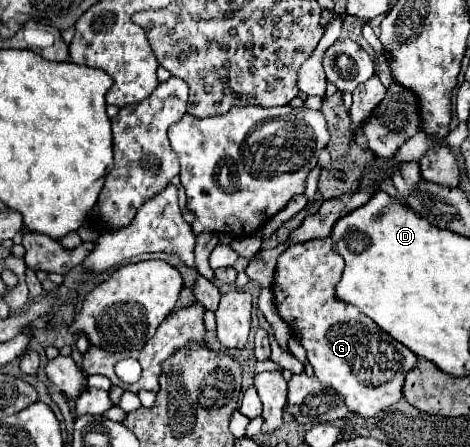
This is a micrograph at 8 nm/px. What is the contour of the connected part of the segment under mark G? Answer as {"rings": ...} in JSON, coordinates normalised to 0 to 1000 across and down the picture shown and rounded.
{"rings":[[[704,532],[619,546],[594,573],[581,658],[598,711],[623,734],[623,747],[653,783],[653,805],[670,841],[691,864],[717,872],[747,922],[785,935],[857,890],[857,850],[887,814],[887,796],[823,743],[815,747],[815,738],[789,711],[781,716],[760,685],[713,662],[713,640],[726,626],[732,597],[730,577],[709,559]]]}

